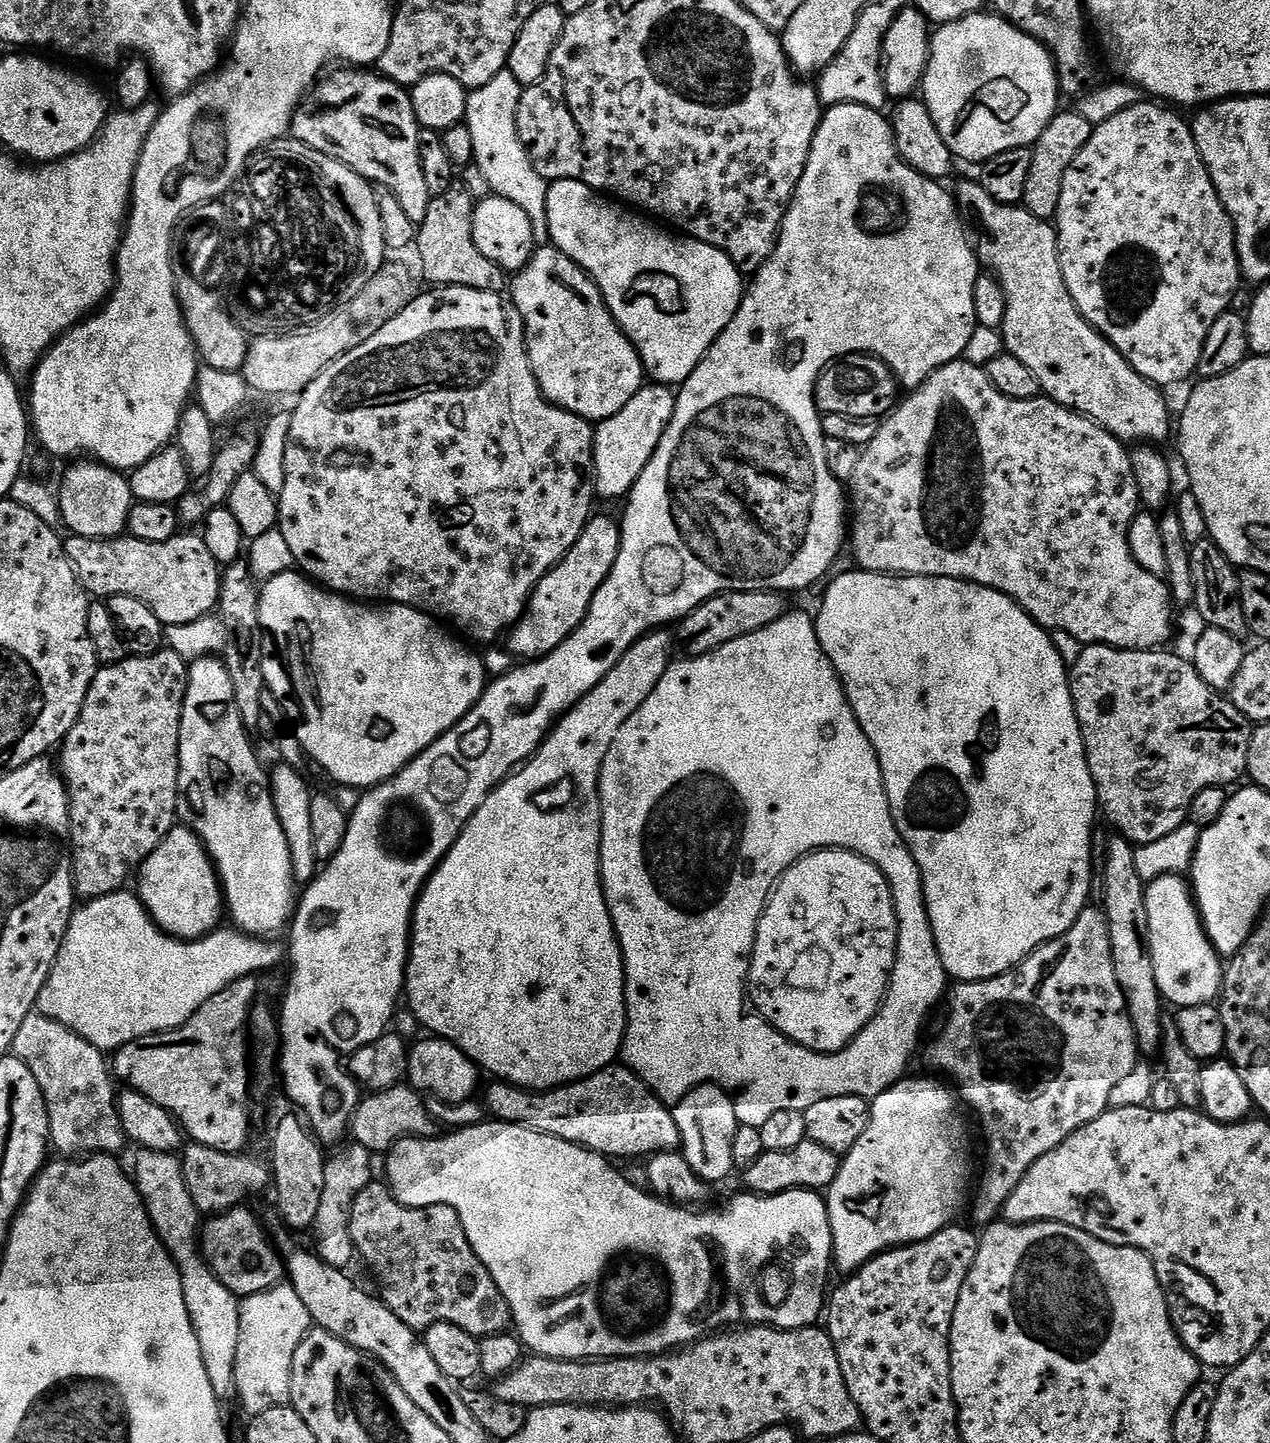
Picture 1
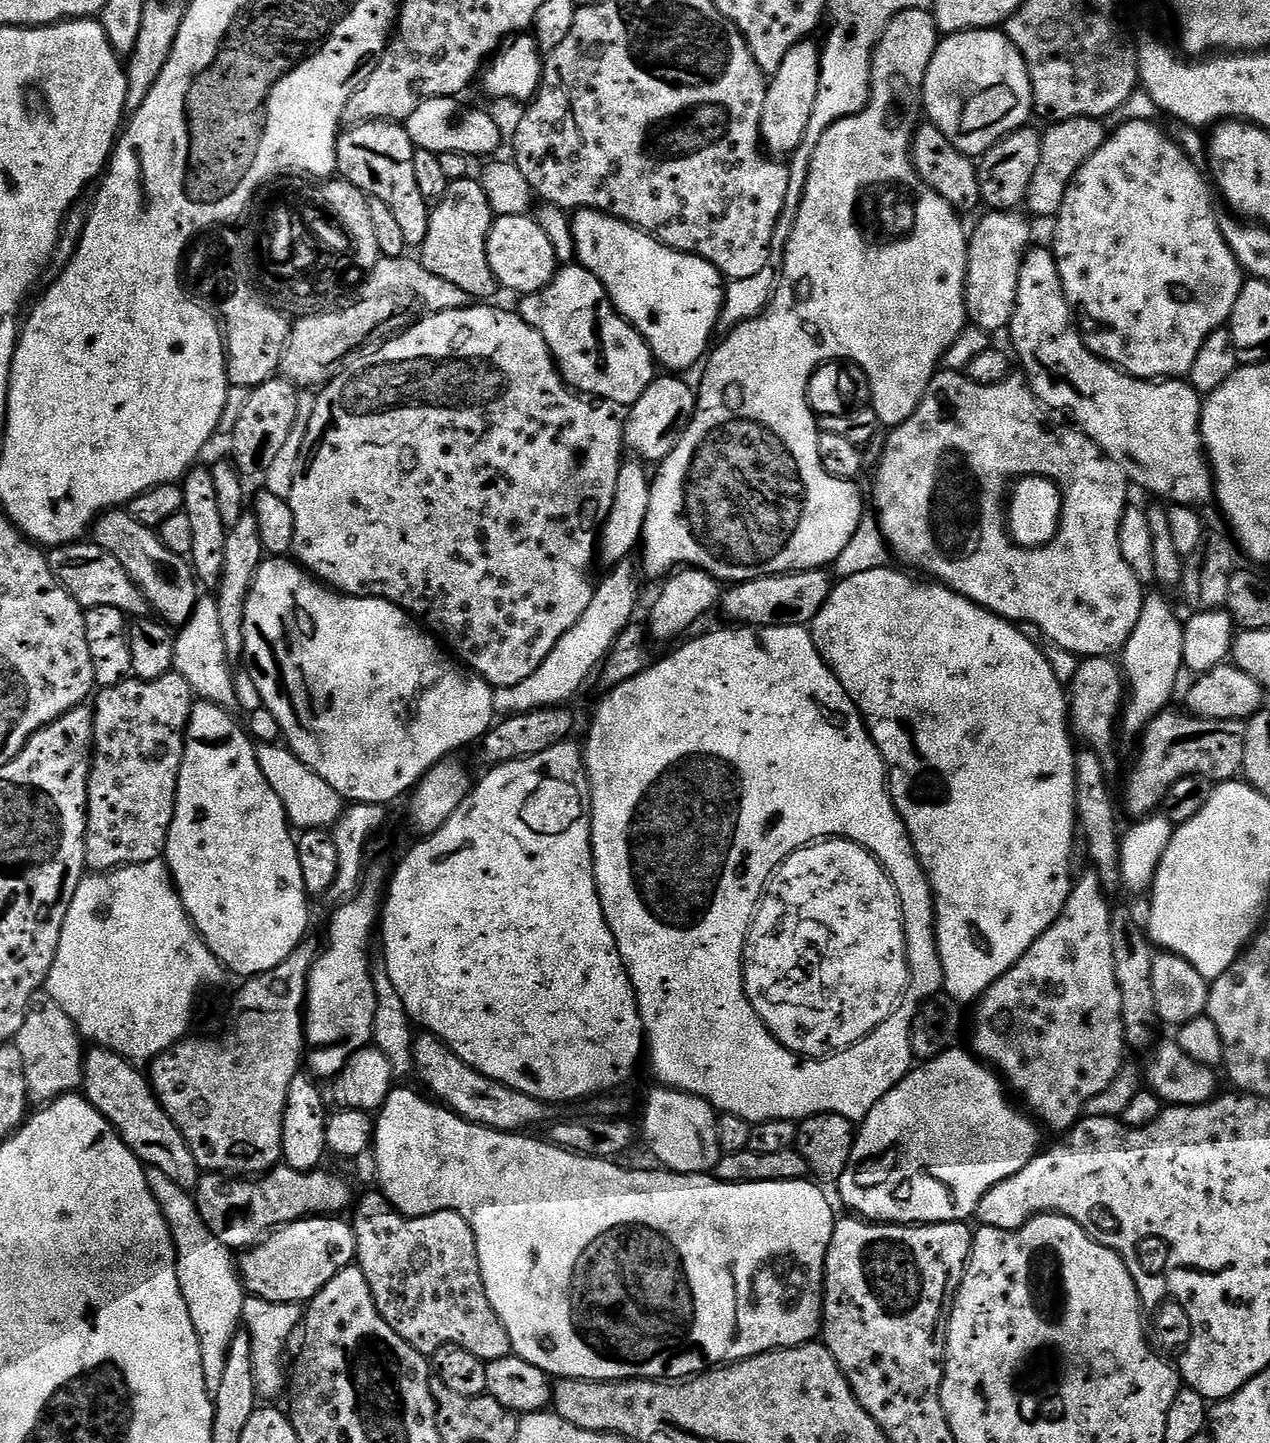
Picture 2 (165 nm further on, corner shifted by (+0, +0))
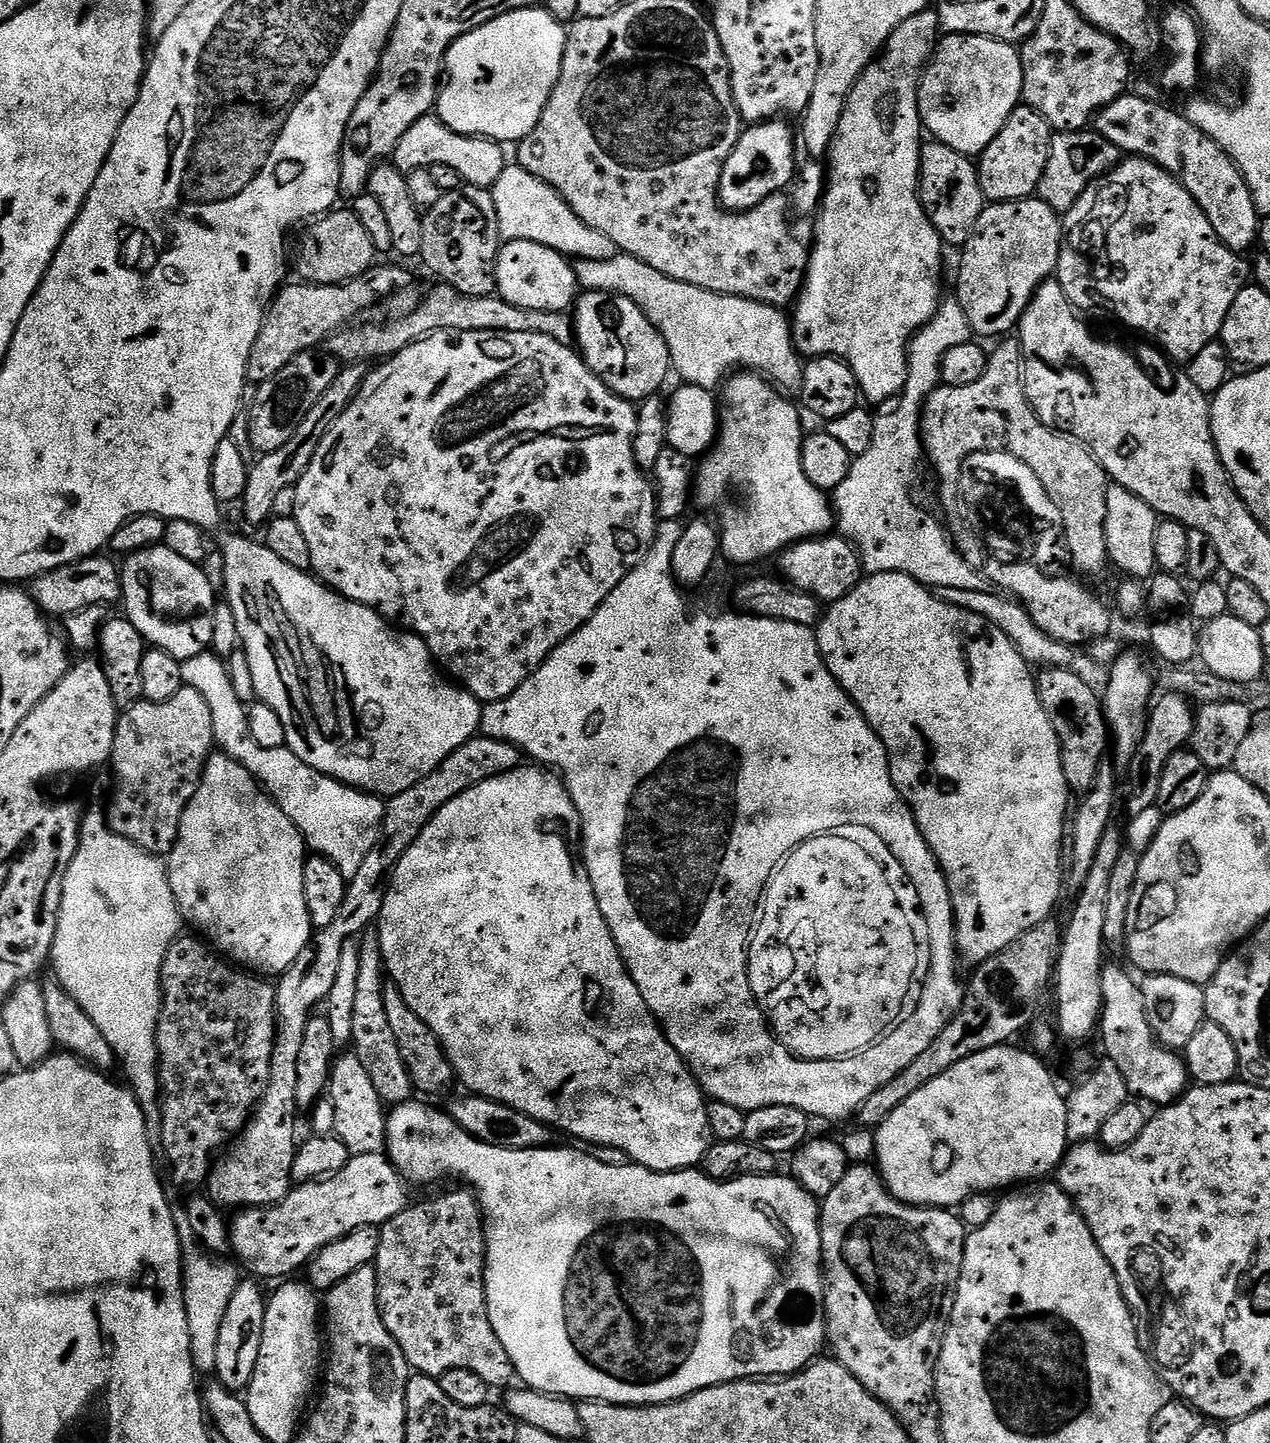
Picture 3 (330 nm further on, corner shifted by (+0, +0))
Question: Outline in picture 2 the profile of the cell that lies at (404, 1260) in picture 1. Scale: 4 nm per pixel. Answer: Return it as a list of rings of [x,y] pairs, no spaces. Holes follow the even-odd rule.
[[[368,1190],[354,1204],[356,1213],[350,1216],[354,1234],[358,1238],[356,1264],[366,1274],[370,1294],[378,1314],[414,1350],[425,1354],[437,1352],[442,1346],[453,1344],[478,1354],[485,1362],[513,1355],[510,1334],[498,1318],[490,1298],[486,1298],[486,1286],[482,1282],[482,1270],[478,1262],[478,1246],[474,1230],[456,1212],[431,1212],[429,1216],[403,1216],[388,1203],[384,1193]]]

